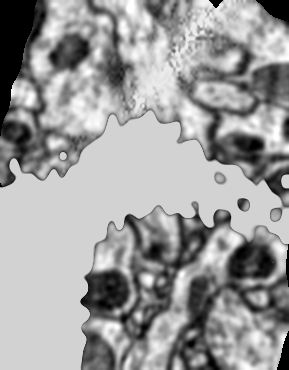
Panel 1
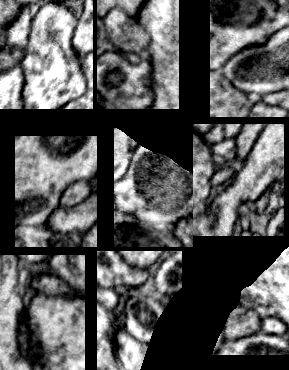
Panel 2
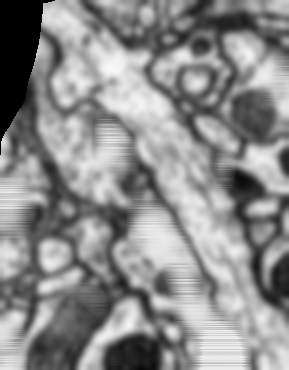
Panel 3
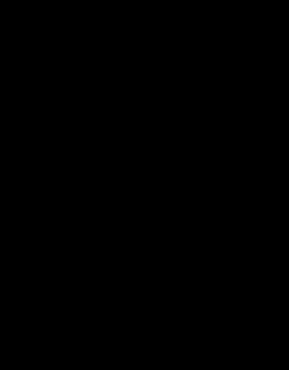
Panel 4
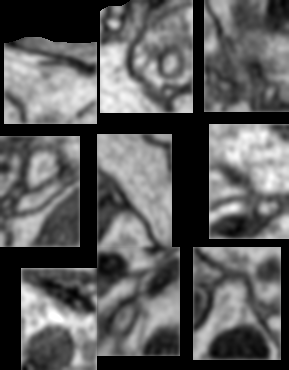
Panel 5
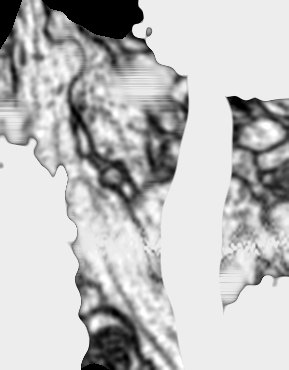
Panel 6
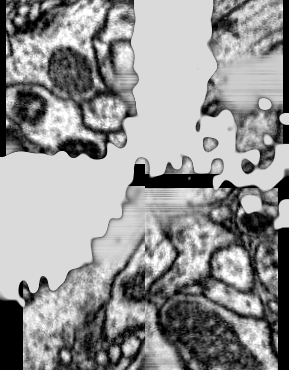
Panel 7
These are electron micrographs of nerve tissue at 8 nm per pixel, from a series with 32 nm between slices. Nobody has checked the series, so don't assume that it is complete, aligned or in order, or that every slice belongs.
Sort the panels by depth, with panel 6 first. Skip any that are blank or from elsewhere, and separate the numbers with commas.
6, 3, 7, 5, 2, 1

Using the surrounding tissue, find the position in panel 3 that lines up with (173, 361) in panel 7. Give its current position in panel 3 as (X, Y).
(91, 347)

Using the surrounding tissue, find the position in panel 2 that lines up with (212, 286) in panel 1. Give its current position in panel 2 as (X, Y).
(199, 221)

